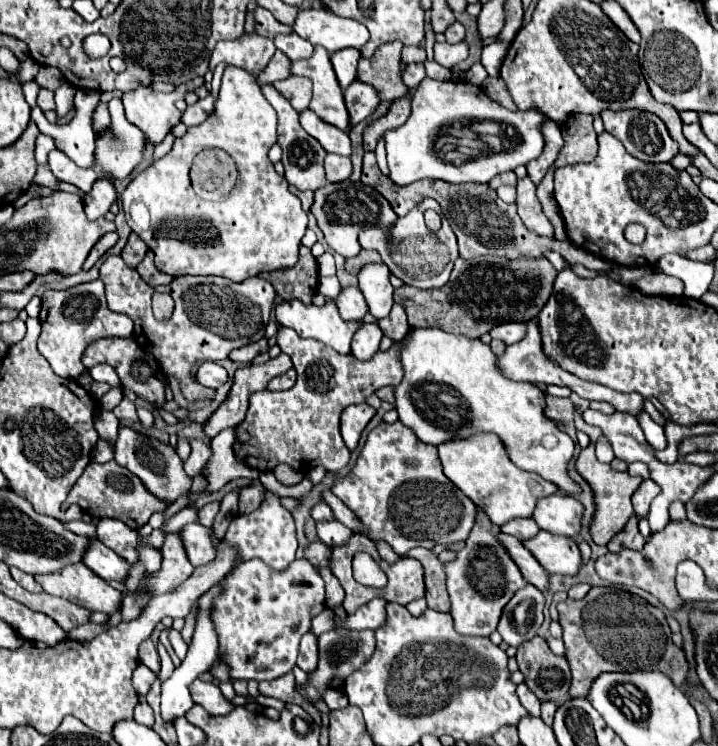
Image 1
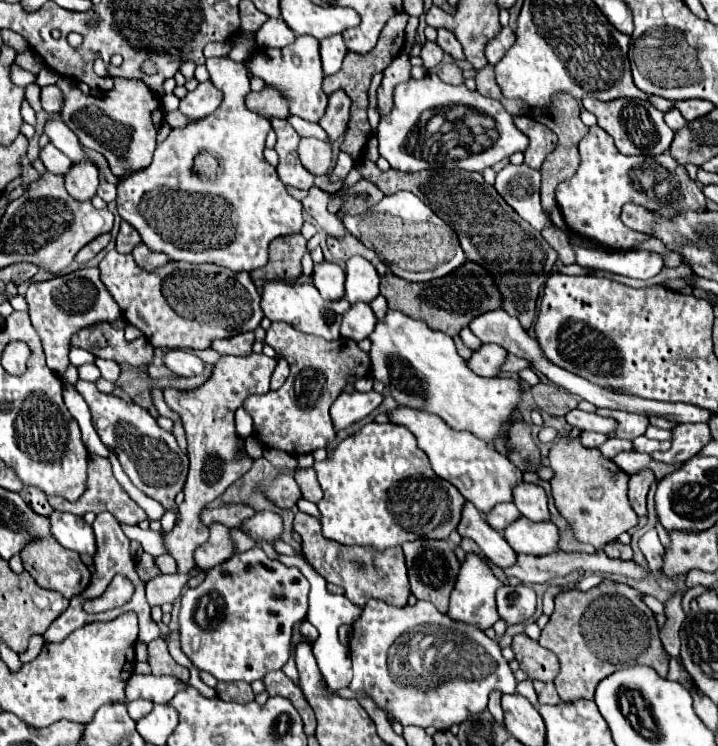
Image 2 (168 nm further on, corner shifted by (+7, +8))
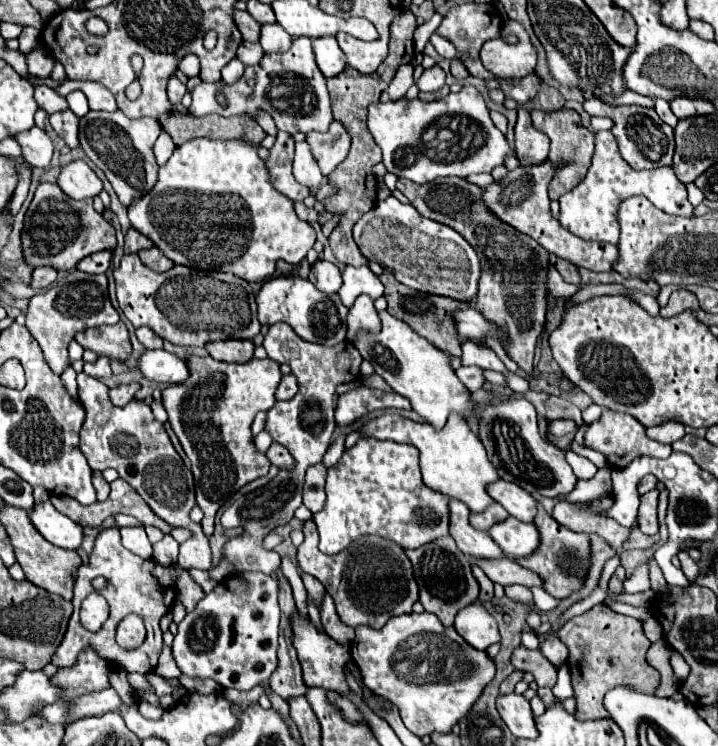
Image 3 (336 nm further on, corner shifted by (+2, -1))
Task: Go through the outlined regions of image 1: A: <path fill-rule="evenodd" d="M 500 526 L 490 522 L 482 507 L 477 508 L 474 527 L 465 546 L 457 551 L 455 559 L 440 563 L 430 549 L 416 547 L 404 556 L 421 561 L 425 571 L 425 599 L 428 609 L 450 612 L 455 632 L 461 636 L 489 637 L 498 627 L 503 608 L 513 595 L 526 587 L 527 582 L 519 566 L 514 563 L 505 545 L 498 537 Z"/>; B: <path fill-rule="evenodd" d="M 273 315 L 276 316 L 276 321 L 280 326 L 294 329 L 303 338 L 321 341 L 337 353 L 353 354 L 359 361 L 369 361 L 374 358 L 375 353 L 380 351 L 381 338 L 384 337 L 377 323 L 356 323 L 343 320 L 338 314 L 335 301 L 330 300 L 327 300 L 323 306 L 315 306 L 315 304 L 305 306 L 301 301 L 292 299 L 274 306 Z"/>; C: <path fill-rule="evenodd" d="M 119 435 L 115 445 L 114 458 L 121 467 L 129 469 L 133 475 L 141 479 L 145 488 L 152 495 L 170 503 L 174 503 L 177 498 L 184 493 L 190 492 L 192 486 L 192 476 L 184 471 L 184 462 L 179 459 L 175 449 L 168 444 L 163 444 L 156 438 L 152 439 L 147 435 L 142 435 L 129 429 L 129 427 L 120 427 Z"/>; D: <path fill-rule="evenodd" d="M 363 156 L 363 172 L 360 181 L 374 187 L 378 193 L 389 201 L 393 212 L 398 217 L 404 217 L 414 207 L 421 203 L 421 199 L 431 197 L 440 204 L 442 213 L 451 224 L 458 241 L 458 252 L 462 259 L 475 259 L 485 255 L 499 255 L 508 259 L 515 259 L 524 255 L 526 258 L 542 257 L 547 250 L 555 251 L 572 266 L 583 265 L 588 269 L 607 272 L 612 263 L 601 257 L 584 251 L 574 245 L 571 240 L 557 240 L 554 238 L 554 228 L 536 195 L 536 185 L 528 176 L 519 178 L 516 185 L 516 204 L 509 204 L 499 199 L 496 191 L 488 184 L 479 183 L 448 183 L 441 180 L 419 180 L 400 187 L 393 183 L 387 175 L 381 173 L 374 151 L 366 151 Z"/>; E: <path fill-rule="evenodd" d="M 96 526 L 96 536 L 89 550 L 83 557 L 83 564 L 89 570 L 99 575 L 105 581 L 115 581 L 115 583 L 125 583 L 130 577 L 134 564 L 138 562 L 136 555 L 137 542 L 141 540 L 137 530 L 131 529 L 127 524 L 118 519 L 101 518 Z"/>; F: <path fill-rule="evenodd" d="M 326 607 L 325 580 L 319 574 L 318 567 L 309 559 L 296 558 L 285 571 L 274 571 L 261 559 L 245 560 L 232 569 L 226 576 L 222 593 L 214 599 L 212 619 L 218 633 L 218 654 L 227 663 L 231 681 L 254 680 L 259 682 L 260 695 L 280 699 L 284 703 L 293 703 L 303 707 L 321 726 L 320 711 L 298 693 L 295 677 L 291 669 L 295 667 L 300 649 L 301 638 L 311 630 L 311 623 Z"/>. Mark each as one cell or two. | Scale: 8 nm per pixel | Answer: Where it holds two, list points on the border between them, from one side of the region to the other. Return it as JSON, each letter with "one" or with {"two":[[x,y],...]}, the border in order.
{"A":{"two":[[444,564],[445,588],[449,597],[450,611]]},"B":{"two":[[362,323],[352,336],[350,342],[351,353]]},"C":"one","D":{"two":[[516,204],[517,214],[528,228],[541,236],[553,238]]},"E":{"two":[[95,539],[100,540],[133,564]]},"F":{"two":[[290,672],[282,674],[277,678],[259,682]]}}

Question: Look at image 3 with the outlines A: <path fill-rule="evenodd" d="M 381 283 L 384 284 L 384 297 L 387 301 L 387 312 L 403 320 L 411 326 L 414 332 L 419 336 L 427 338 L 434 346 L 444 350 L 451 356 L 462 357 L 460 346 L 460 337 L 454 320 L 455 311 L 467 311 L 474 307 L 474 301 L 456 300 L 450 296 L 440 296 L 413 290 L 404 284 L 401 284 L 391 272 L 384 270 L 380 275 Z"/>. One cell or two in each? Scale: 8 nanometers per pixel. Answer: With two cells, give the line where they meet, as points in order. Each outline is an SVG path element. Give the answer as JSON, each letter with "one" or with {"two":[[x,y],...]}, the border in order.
{"A":"one"}

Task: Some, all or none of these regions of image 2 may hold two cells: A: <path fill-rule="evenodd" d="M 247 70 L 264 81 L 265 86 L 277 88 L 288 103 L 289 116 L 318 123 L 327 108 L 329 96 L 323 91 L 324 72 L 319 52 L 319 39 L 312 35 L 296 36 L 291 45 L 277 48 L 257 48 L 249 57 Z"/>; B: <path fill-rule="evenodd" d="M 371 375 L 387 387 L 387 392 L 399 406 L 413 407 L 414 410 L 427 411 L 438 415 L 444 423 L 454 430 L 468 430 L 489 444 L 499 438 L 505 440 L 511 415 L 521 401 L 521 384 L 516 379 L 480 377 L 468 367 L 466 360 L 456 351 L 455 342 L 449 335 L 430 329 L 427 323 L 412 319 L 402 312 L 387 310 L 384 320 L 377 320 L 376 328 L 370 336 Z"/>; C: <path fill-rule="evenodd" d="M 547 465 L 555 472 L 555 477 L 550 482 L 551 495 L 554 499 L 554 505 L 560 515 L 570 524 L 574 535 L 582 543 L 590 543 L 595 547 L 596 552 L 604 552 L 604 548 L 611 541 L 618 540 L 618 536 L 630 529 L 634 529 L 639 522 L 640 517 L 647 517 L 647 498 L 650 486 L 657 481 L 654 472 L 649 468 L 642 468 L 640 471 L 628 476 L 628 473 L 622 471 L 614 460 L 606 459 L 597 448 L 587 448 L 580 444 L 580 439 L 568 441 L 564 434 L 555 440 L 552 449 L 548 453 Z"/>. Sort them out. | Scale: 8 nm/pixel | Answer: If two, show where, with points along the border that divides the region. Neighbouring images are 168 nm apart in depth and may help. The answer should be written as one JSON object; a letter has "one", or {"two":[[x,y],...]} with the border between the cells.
{"A":"one","B":"one","C":{"two":[[629,476],[627,497],[631,507],[639,515]]}}

